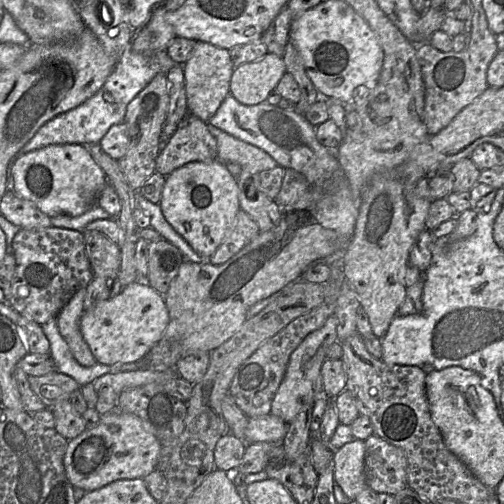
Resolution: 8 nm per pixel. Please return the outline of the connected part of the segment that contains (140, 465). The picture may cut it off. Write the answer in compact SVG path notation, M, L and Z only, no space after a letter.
M119 409L101 415L98 424L68 440L63 463L73 487L91 492L125 479L144 478L158 467L160 442L137 416Z

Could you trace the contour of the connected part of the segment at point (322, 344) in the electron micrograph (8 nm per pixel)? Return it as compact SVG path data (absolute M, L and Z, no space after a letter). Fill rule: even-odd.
M330 316L320 329L306 336L290 355L285 375L273 398L270 412L281 418L286 424L295 418L305 404L314 402L316 398L324 395L321 367L327 359L327 349L337 342L337 326L337 317Z

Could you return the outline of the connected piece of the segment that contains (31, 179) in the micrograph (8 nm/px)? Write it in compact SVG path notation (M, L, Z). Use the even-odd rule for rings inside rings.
M49 145L20 157L12 169L15 193L33 202L50 218L80 216L98 205L98 199L108 183L104 171L84 145Z

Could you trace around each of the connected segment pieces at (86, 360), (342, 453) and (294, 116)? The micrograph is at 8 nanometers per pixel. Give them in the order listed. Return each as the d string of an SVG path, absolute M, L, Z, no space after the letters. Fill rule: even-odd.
M86 288L78 290L56 317L58 329L67 342L76 361L84 366L94 366L97 361L80 331L80 320L85 312Z
M355 438L333 451L334 480L354 500L368 486L364 471L365 442Z
M228 94L207 123L264 150L279 166L305 176L310 186L324 185L342 169L336 157L336 149L323 146L317 140L315 127L296 109L284 110L266 101L257 105L243 105Z

